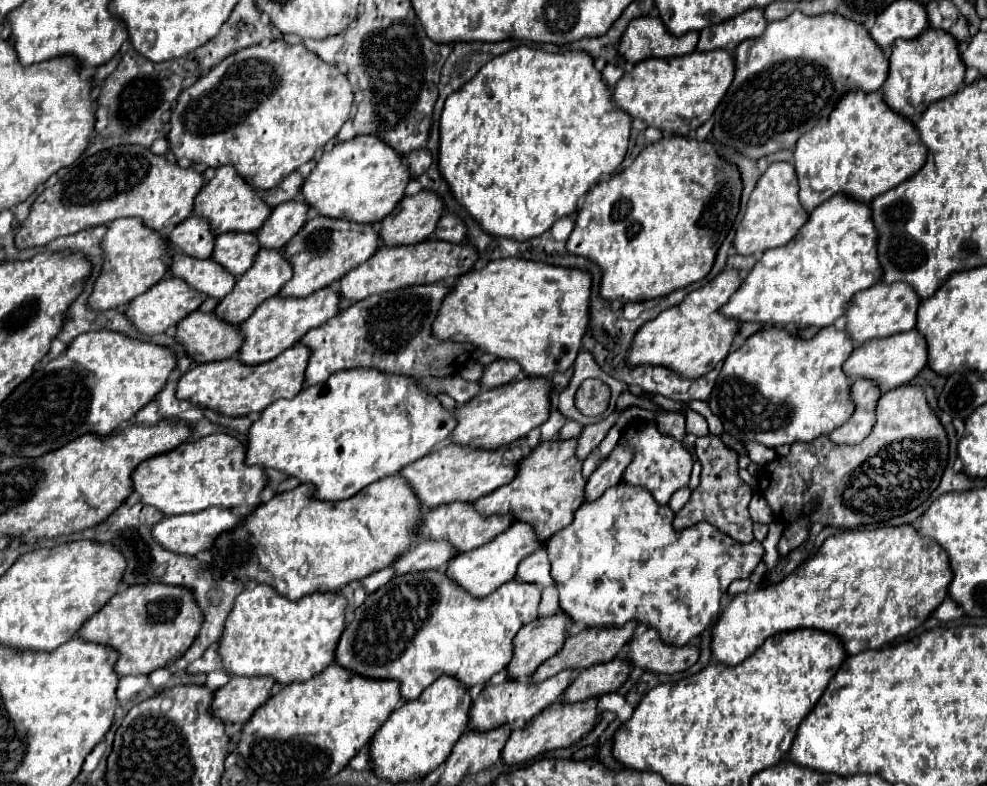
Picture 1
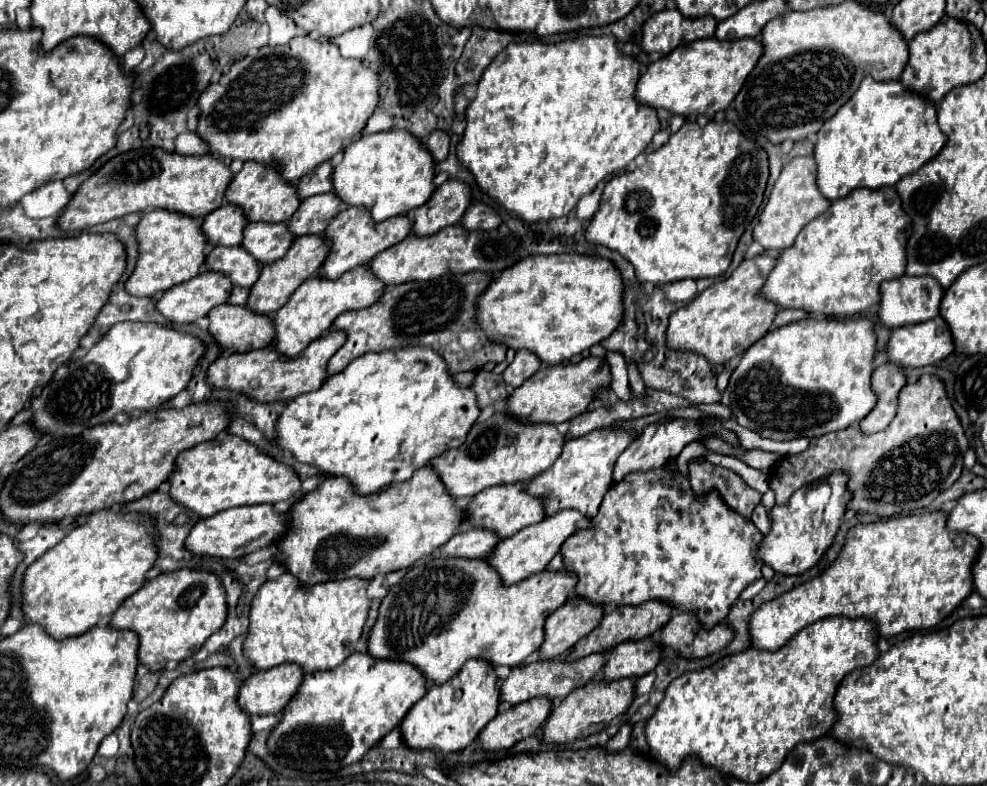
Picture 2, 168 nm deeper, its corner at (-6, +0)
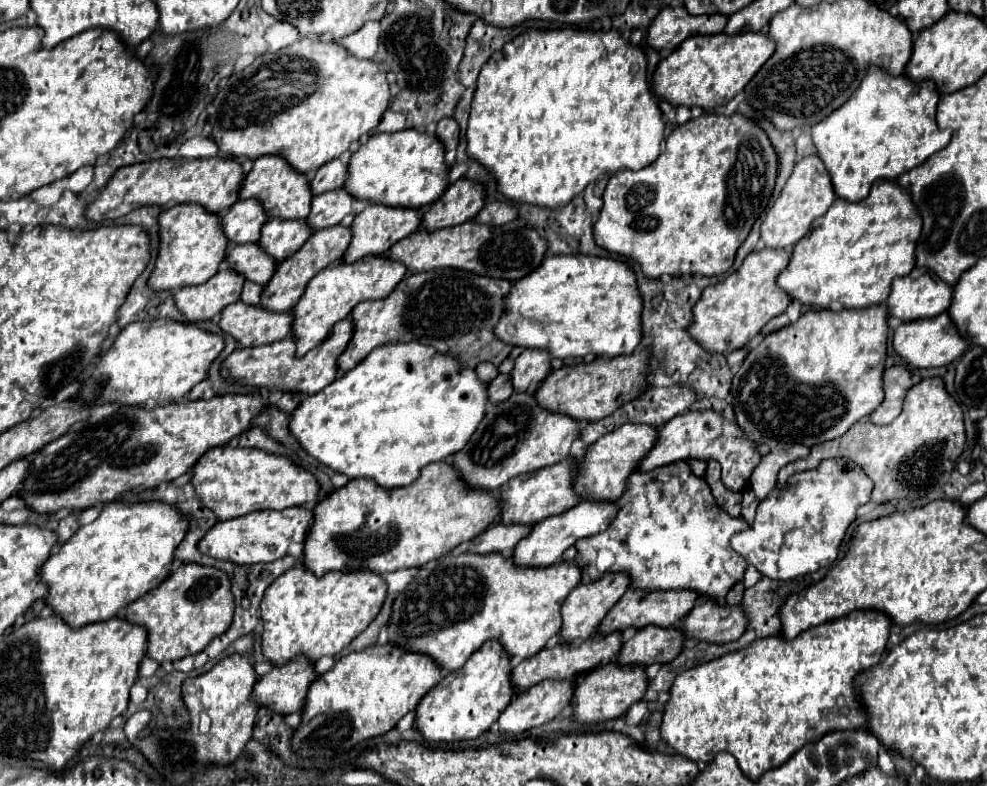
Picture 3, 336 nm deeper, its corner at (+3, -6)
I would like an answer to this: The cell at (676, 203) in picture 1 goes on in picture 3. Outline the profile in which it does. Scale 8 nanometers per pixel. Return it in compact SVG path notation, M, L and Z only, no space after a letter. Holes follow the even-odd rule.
M703 113L673 129L665 139L661 155L639 171L625 169L613 175L603 193L603 207L593 227L599 247L633 259L649 279L661 275L701 275L719 277L735 261L739 245L745 241L755 219L763 213L777 175L777 157L767 135L747 117Z

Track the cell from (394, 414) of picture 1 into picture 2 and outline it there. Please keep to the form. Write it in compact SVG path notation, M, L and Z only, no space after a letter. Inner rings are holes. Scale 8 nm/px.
M402 347L402 349L388 349L388 351L380 351L380 353L366 353L364 357L358 357L356 361L352 361L352 365L348 365L348 369L344 369L344 373L336 375L336 377L328 377L328 381L316 389L316 391L310 391L310 393L304 393L296 399L292 399L288 403L288 407L280 413L280 419L276 423L276 433L278 433L278 445L290 453L294 453L294 457L302 463L310 463L318 469L322 469L326 475L344 475L348 477L356 491L362 493L362 495L368 495L368 493L374 493L374 491L380 491L392 483L398 483L398 481L408 481L412 477L412 473L424 465L428 465L430 459L438 457L440 453L444 453L446 449L452 449L452 447L460 447L470 431L470 427L474 425L474 421L478 419L480 415L480 407L476 403L476 393L472 391L472 387L460 387L452 375L448 373L448 367L446 367L446 361L430 347Z

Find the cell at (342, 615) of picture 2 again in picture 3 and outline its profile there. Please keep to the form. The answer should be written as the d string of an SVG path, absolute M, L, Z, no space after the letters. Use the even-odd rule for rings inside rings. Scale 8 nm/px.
M297 565L279 575L261 603L261 651L273 665L289 663L291 659L305 655L311 663L321 657L339 655L379 613L387 593L385 581L371 571L357 573L327 573L315 579L305 567Z

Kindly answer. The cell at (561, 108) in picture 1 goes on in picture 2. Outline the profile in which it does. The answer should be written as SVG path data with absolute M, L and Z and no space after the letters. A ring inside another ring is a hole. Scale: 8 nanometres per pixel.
M580 35L544 45L510 43L478 83L478 95L466 111L468 127L458 145L458 159L474 173L484 193L526 223L564 217L600 181L626 169L660 131L656 111L636 99L638 77L640 63L620 53L612 35Z

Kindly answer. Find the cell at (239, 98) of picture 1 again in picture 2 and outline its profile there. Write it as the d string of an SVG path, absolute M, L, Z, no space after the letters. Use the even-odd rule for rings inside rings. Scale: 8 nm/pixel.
M310 35L306 37L294 37L292 41L288 41L286 45L280 45L280 47L262 47L258 51L258 55L248 55L244 57L242 61L234 63L228 73L222 75L222 79L214 85L210 85L202 95L200 95L200 101L198 101L198 107L202 109L200 113L200 123L198 123L198 133L204 141L208 141L210 145L210 155L214 157L220 157L220 159L242 159L242 161L258 161L258 163L264 163L264 165L274 165L276 161L276 167L282 167L282 175L284 179L288 181L296 181L300 177L304 177L306 173L310 173L312 169L316 169L320 163L328 161L330 157L334 157L340 149L342 149L342 141L346 137L354 137L358 135L366 121L370 119L370 115L376 111L376 105L378 105L378 89L380 89L380 81L378 81L378 73L374 73L372 69L368 69L360 59L346 59L340 55L340 49L332 43L332 41L324 41L324 39L314 39Z

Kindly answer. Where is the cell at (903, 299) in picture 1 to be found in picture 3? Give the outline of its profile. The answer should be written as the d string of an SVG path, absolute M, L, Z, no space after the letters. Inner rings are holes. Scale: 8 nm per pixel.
M913 269L907 277L891 283L887 297L887 313L903 323L915 319L931 319L947 311L951 303L951 287L931 275L927 269Z

